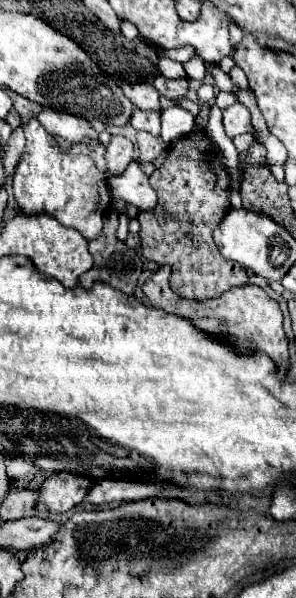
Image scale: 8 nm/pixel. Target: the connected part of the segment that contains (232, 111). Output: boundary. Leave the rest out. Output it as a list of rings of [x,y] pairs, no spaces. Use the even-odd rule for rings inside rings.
[[[234,103],[228,109],[224,109],[224,131],[228,137],[254,133],[254,127],[250,123],[250,113],[242,103]]]

